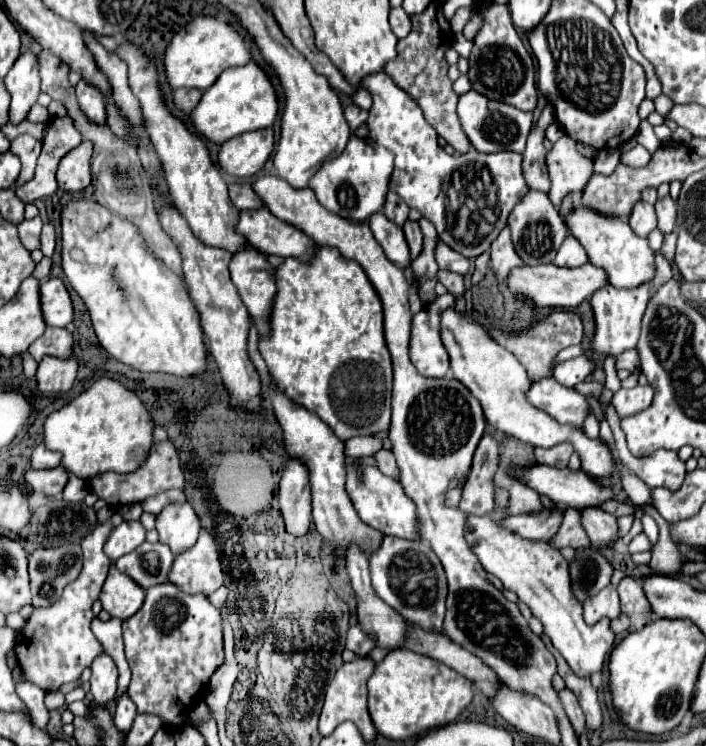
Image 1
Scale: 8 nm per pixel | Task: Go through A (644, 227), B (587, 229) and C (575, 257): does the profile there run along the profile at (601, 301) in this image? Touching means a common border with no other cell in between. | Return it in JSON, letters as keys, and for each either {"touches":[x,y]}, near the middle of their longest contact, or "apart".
{"A":"apart","B":{"touches":[631,288]},"C":"apart"}

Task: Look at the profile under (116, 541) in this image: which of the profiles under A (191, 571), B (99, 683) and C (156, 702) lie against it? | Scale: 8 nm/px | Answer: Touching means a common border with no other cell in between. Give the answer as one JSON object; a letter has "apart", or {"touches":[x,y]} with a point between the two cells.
{"A":"apart","B":"apart","C":"apart"}

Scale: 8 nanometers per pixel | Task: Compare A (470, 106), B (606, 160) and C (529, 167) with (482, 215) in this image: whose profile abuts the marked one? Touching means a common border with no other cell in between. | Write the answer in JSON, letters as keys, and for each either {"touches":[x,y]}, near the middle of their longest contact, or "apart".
{"A":{"touches":[496,152]},"B":"apart","C":{"touches":[522,172]}}

